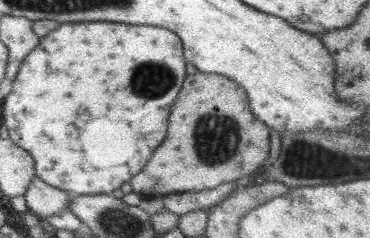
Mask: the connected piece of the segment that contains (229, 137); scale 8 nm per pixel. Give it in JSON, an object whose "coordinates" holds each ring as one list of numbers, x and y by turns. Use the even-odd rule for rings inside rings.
{"coordinates":[[202,72,187,75,185,79,170,109,168,133,166,133,166,139,162,141,162,147,154,149,142,173,132,177,129,181,134,193,146,195,160,193,165,196,169,193,212,189,244,177,244,175,250,176,254,172,261,171,263,161,268,158,269,129,250,111,247,92,240,84,226,76]]}

